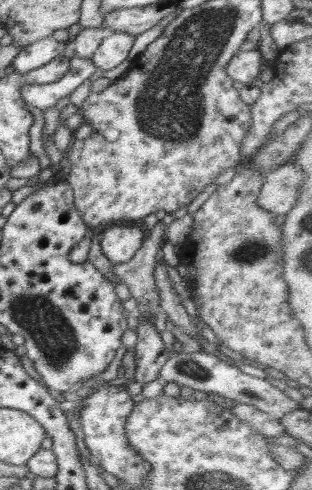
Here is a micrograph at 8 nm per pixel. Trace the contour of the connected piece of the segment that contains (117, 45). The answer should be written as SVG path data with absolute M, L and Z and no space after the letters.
M123 32L111 34L109 38L101 41L97 50L93 53L92 63L97 69L114 75L126 66L127 55L136 38Z

